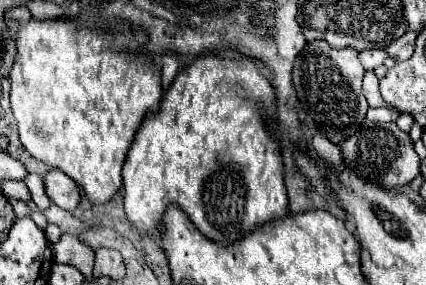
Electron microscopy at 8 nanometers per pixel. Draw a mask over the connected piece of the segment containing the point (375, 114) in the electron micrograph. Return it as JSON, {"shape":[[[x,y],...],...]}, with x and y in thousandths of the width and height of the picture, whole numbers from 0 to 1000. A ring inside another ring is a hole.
{"shape":[[[866,379],[862,414],[866,421],[890,421],[890,428],[927,428],[937,393],[923,393],[913,379]]]}

